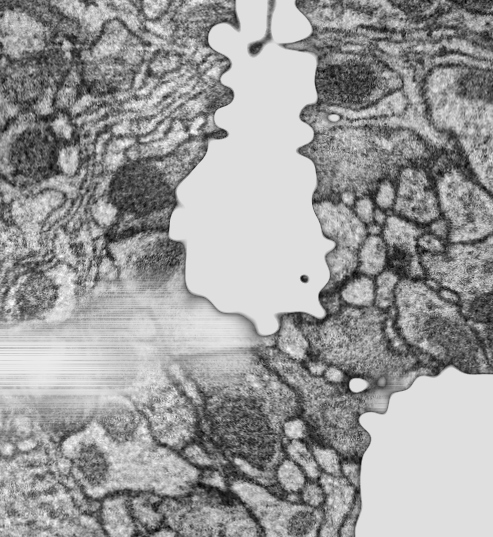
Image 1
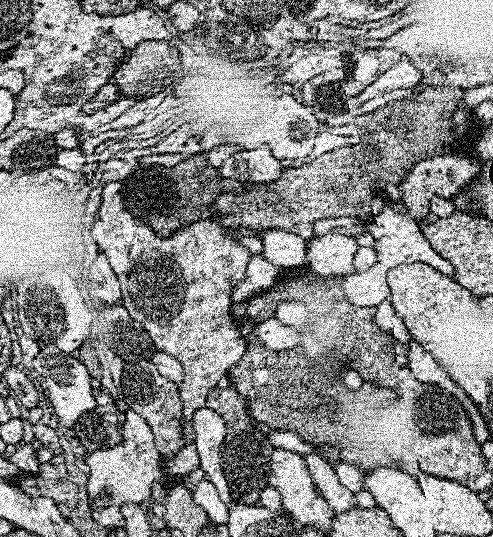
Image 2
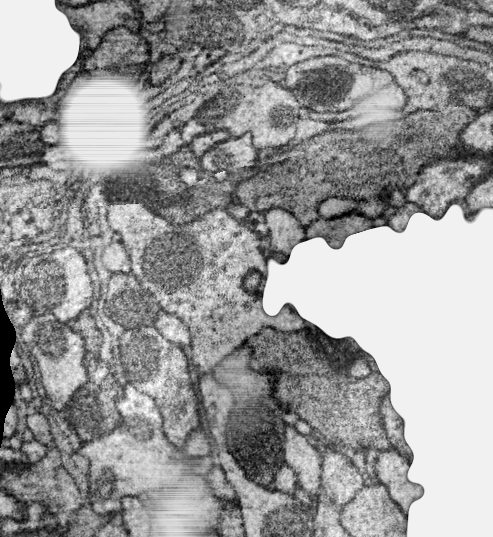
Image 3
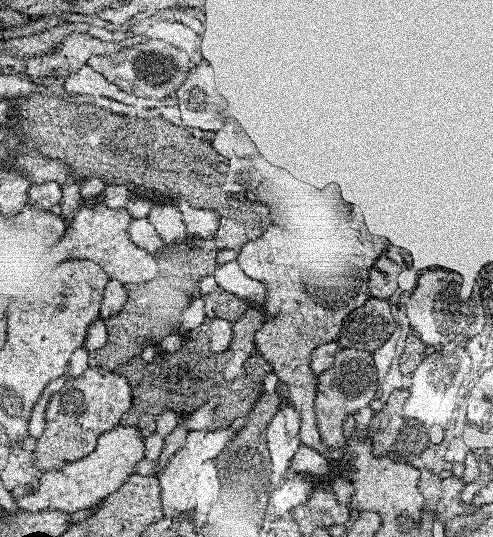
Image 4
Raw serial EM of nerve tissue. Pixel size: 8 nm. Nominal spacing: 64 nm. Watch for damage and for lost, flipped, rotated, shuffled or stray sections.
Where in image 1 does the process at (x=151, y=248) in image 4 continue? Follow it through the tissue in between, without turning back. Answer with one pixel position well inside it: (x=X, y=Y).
(x=373, y=259)

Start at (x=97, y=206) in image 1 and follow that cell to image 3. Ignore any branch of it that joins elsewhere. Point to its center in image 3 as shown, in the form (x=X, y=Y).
(x=197, y=270)

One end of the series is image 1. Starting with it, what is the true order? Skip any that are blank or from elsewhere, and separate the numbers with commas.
1, 3, 2, 4

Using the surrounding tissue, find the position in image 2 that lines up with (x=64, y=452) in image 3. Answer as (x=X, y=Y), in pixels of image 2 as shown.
(x=66, y=457)

